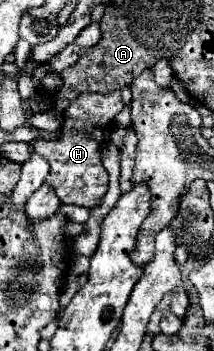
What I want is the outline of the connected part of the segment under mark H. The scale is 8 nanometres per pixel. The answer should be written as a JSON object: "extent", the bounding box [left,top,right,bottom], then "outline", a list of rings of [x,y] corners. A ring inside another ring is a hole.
{"extent":[29,91,121,207],"outline":[[[111,91],[107,95],[79,93],[77,99],[63,113],[65,119],[59,127],[57,139],[35,139],[29,143],[31,151],[47,159],[51,171],[45,183],[55,189],[61,203],[81,207],[95,207],[101,203],[109,183],[109,175],[101,163],[101,145],[109,139],[111,123],[115,115],[121,113],[121,109],[121,91]]]}

